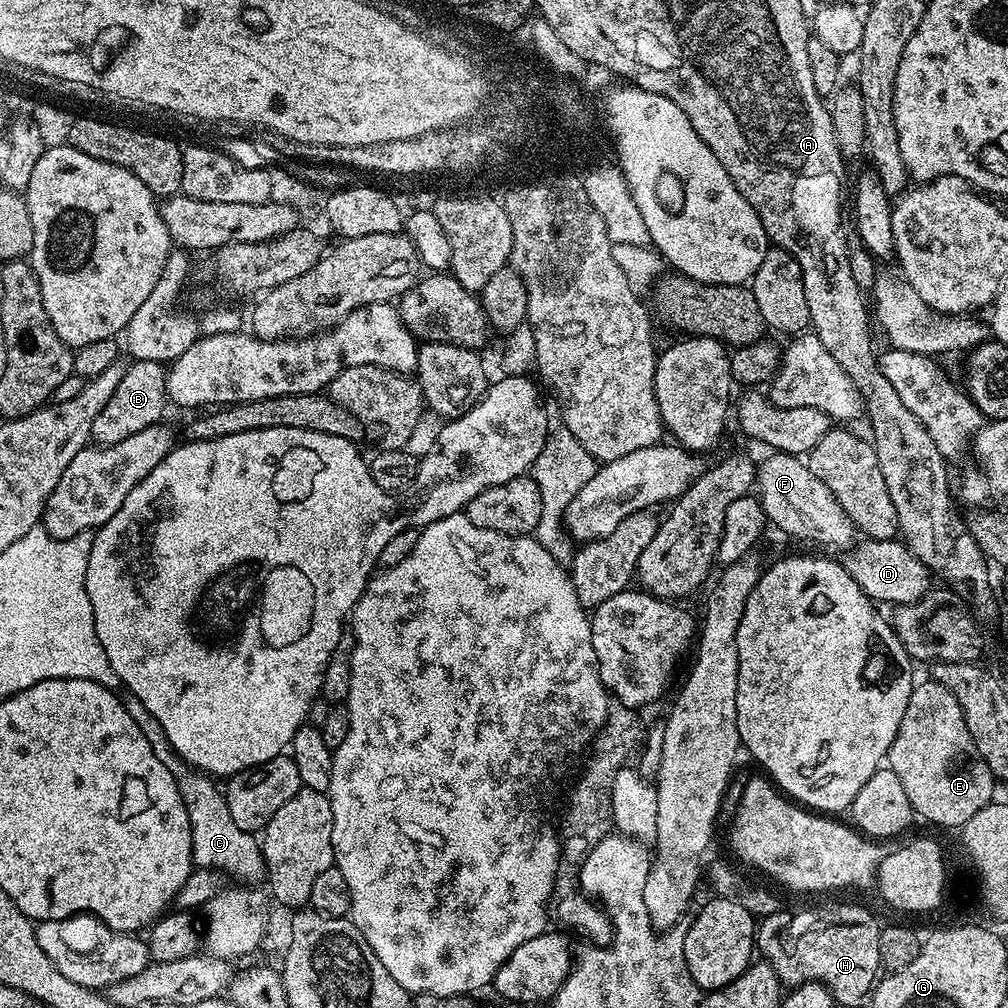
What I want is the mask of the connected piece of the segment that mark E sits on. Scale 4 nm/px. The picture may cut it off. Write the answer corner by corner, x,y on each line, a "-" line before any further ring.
931,678
913,687
910,702
903,714
902,724
886,757
888,766
897,774
912,804
913,811
926,820
948,828
957,829
970,820
978,810
991,803
996,779
989,767
976,753
973,739
966,728
965,716
954,694

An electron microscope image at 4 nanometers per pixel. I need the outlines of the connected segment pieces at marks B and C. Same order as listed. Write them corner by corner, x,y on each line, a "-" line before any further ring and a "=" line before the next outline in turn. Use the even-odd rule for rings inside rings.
133,359
124,369
122,382
118,382
114,394
110,394
110,402
98,410
98,418
94,418
92,427
92,440
100,446
123,442
148,426
161,423
165,419
164,407
169,407
169,404
165,365
158,361
=
140,712
140,716
136,716
134,722
138,722
138,730
146,734
146,742
150,742
150,750
154,750
158,762
162,762
166,770
170,770
178,786
178,794
182,794
182,802
190,818
193,865
196,868
213,869
220,874
225,872
226,875
233,876
236,879
234,881
243,882
248,886
263,881
266,869
261,841
253,833
239,828
234,823
234,818
230,818
230,806
224,800
223,791
219,787
216,789
217,781
192,765
185,764
183,759
176,755
154,714
144,716
144,712

